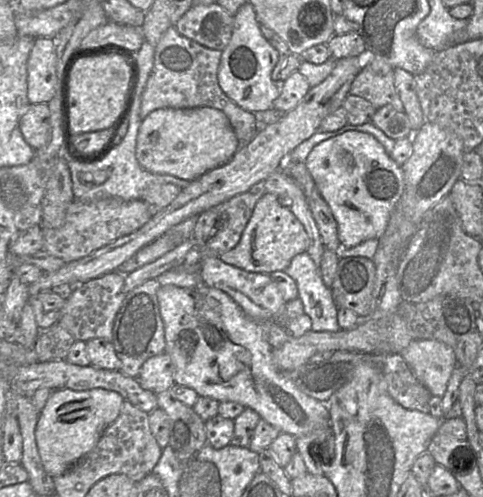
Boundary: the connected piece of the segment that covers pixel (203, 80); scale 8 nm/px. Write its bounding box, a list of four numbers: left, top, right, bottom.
[141,26,257,146]

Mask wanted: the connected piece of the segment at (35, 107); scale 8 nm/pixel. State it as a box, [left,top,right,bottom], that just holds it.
[19,104,51,151]

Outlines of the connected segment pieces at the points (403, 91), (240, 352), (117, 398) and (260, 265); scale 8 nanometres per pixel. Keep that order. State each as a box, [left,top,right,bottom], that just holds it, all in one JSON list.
[[394,68,426,131],[157,284,330,436],[35,388,123,477],[219,192,309,274]]

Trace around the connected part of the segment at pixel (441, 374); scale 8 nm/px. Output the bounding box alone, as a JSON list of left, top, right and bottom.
[400,340,457,398]

